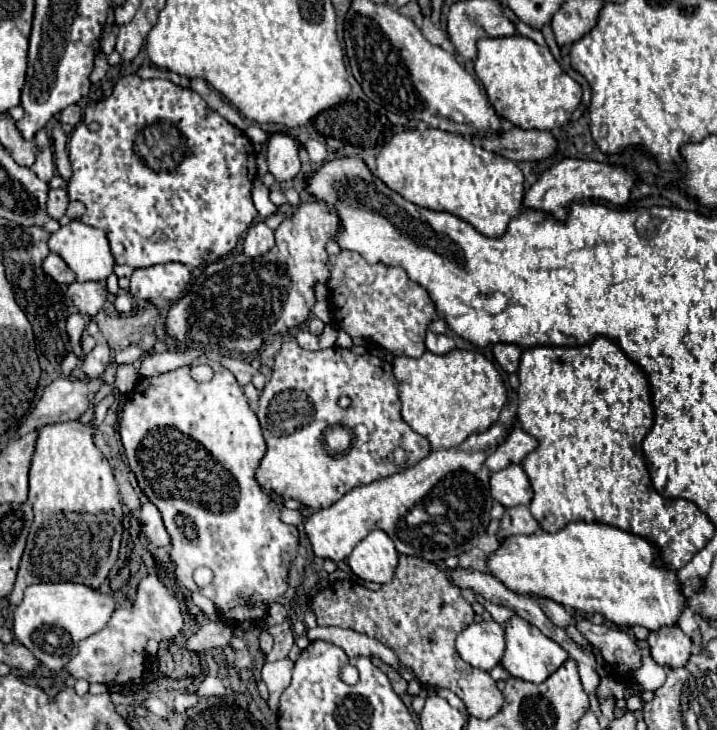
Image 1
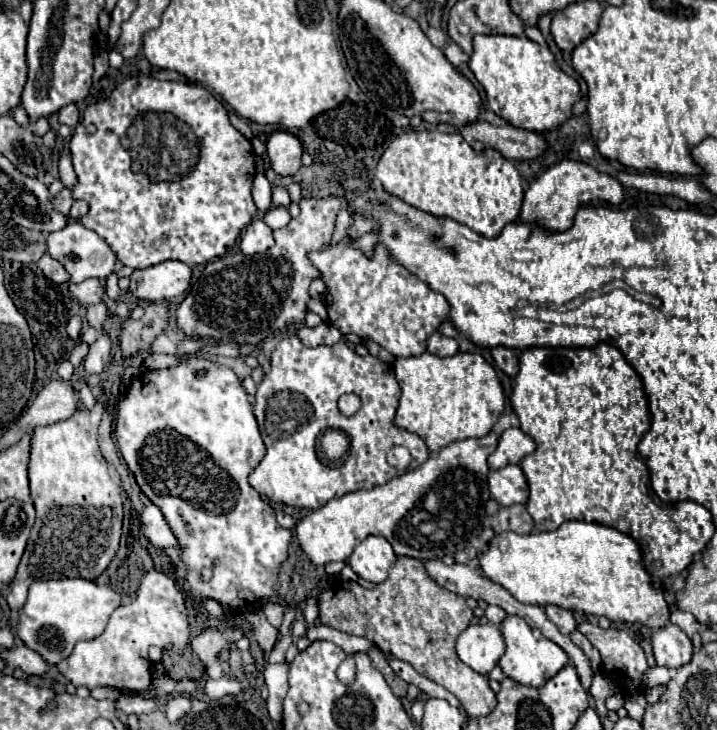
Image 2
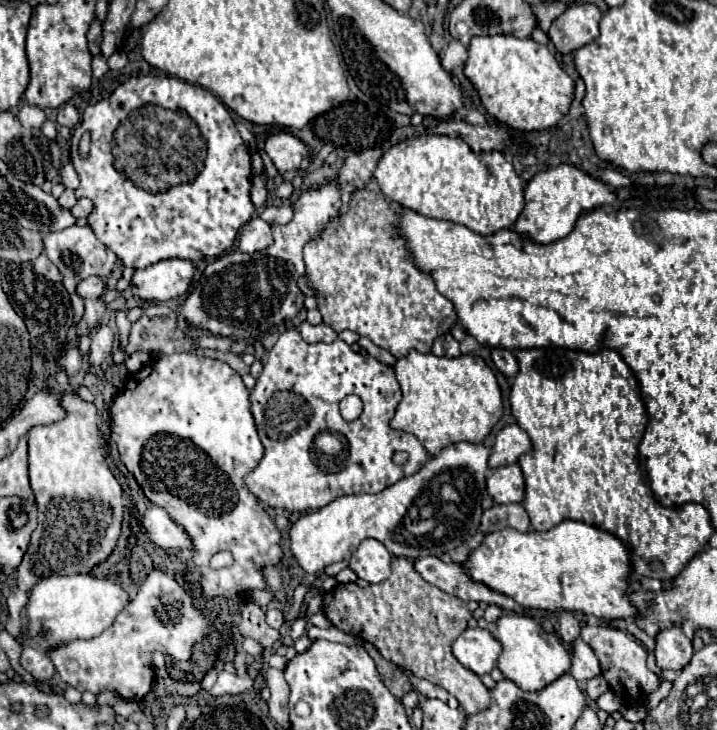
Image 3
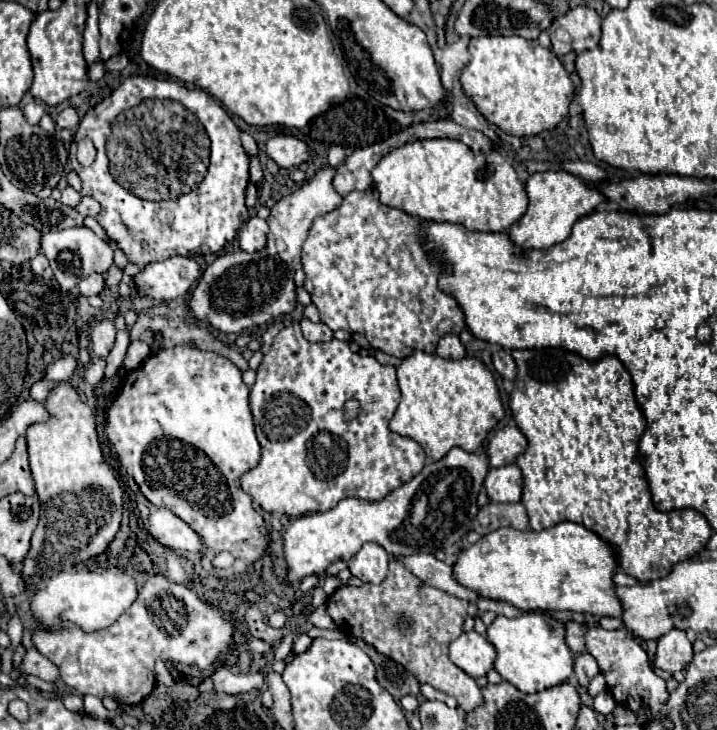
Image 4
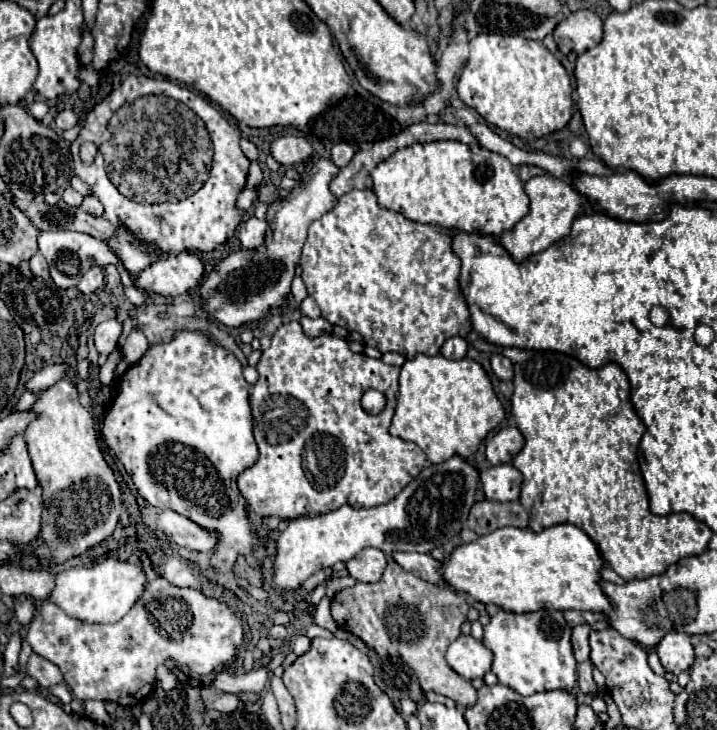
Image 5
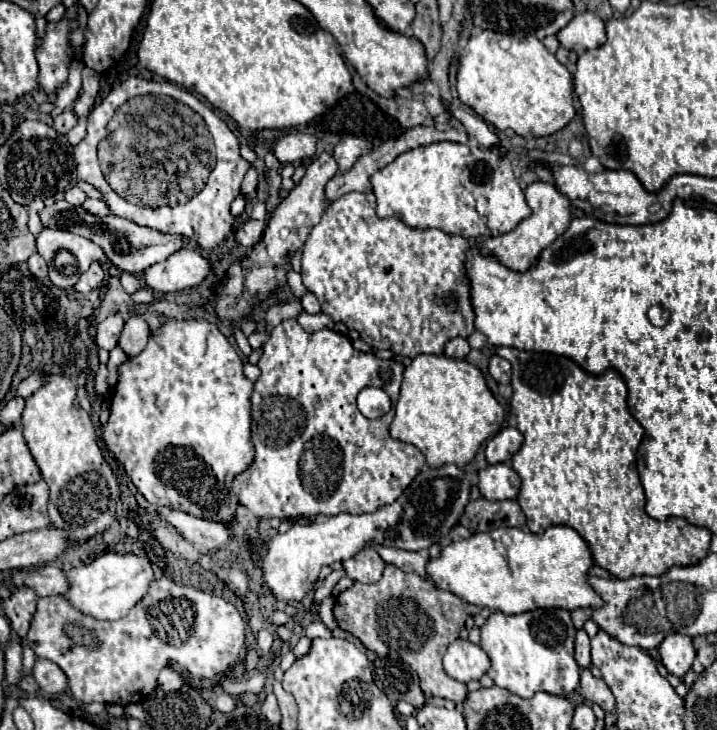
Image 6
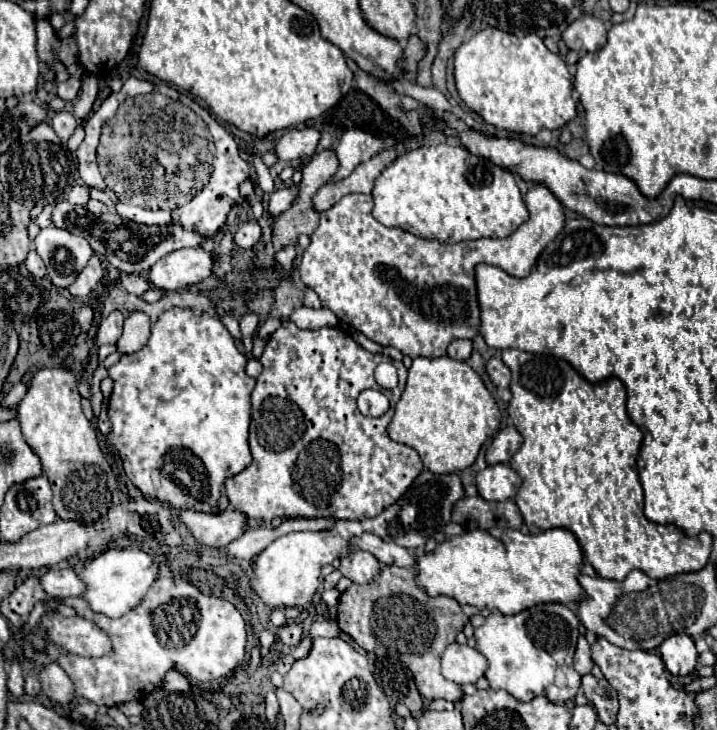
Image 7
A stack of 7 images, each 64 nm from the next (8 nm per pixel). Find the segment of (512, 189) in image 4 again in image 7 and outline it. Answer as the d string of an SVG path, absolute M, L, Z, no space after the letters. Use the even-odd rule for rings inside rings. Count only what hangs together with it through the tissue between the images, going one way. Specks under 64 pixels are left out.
M460 144L420 146L398 156L374 180L374 218L420 238L460 242L506 238L528 220L528 210L512 172L468 152Z

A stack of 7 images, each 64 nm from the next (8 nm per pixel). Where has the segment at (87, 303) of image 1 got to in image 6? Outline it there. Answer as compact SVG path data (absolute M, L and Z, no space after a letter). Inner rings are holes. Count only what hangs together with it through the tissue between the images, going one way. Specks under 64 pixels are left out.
M92 262L92 266L80 276L78 284L74 286L80 294L88 294L90 290L98 288L102 284L102 278L104 278L104 272L102 272L102 266L98 262Z

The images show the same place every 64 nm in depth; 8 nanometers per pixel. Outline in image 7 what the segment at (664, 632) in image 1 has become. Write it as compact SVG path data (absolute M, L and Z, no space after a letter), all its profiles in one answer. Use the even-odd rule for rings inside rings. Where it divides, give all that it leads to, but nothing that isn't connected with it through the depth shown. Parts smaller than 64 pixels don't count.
M674 634L660 644L660 656L672 676L690 676L698 662L698 652L690 636Z

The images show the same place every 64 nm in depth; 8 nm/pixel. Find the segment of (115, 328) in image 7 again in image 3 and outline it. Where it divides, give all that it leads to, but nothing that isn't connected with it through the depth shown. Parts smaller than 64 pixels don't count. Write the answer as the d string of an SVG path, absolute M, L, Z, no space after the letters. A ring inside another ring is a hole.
M98 326L96 330L92 330L92 348L88 352L90 366L98 368L106 362L106 358L110 356L110 350L112 350L112 342L114 342L114 334L112 334L110 326Z

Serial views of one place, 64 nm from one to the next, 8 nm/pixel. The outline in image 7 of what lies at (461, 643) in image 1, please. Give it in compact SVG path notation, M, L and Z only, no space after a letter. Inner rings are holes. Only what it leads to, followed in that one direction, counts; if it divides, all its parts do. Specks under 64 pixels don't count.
M450 644L442 654L442 674L464 686L468 682L476 682L488 670L488 660L468 644Z

